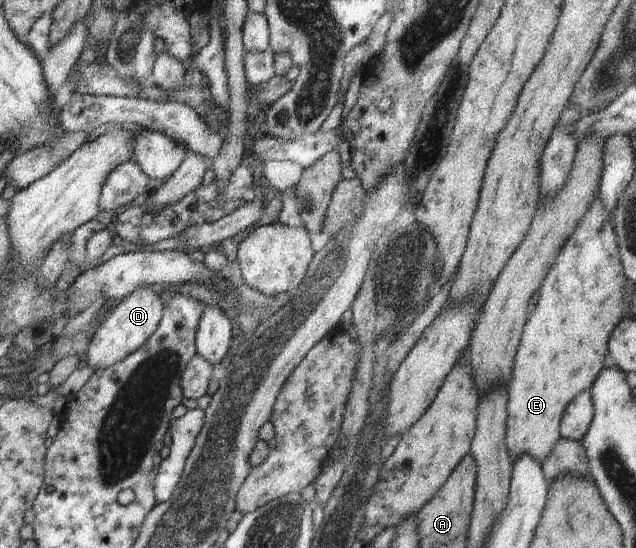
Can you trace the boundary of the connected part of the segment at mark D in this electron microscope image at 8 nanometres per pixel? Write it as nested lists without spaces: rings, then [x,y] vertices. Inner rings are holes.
[[[151,286],[137,288],[127,298],[123,298],[121,304],[113,310],[109,318],[99,326],[94,334],[89,350],[84,355],[88,366],[93,366],[96,370],[103,370],[104,368],[113,366],[113,364],[117,364],[120,360],[125,360],[133,352],[137,352],[157,332],[165,309],[166,304],[163,304],[161,294],[155,292]]]

